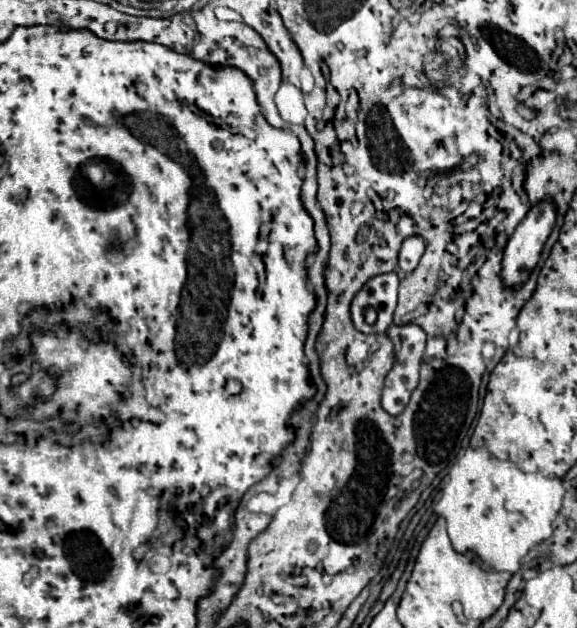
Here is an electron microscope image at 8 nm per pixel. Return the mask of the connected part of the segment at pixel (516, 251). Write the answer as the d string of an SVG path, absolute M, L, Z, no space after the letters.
M541 200L539 204L531 206L531 210L527 212L527 216L519 222L519 226L515 228L515 232L511 234L507 246L505 246L505 256L503 256L503 278L505 282L509 282L509 286L519 286L521 282L525 282L531 274L531 270L535 268L539 254L543 250L545 240L551 234L551 228L555 224L555 216L557 216L557 208L553 200Z

